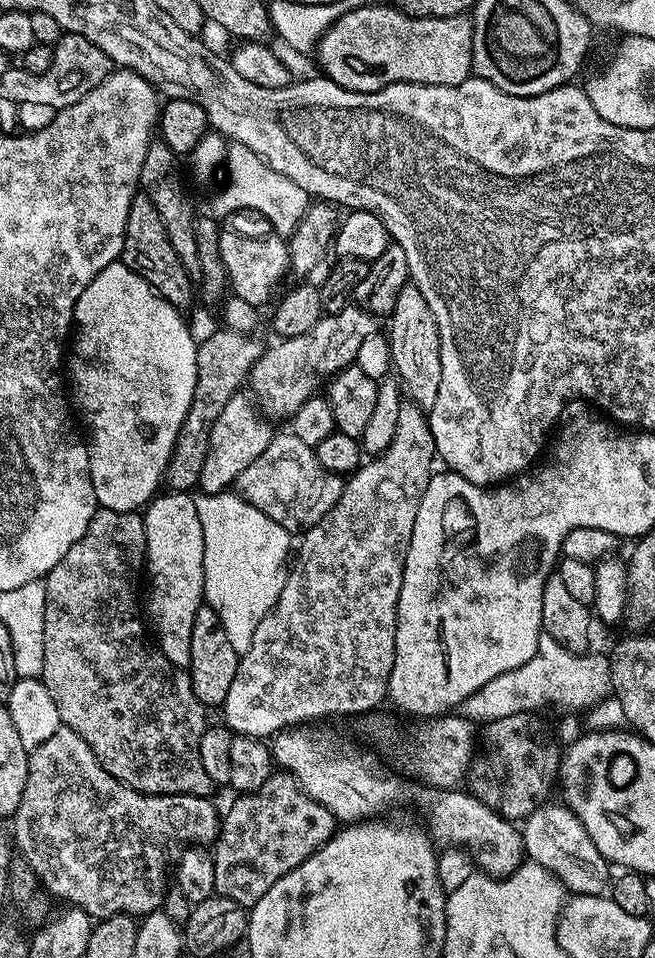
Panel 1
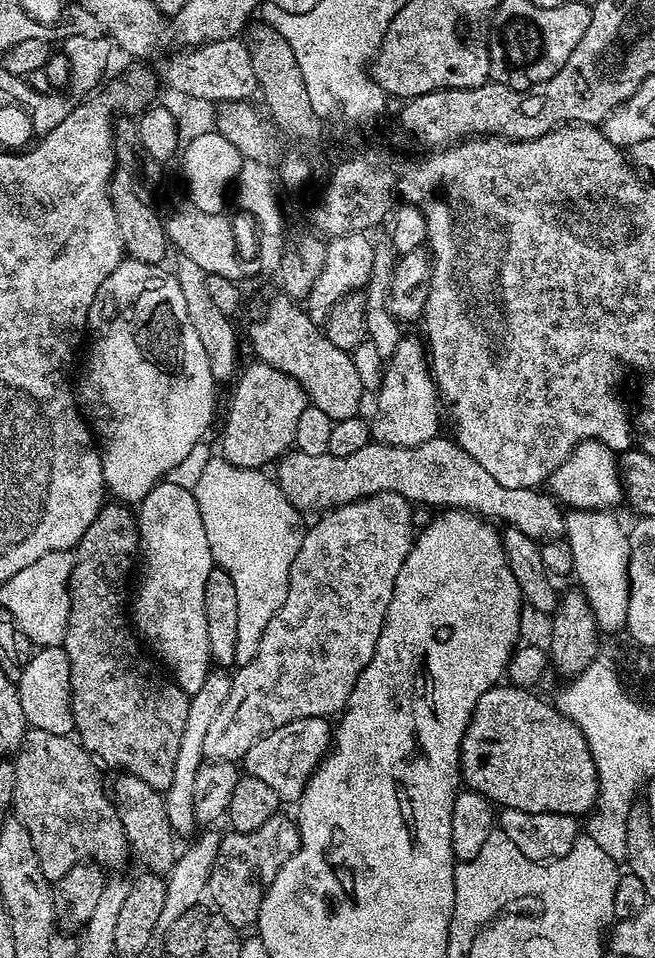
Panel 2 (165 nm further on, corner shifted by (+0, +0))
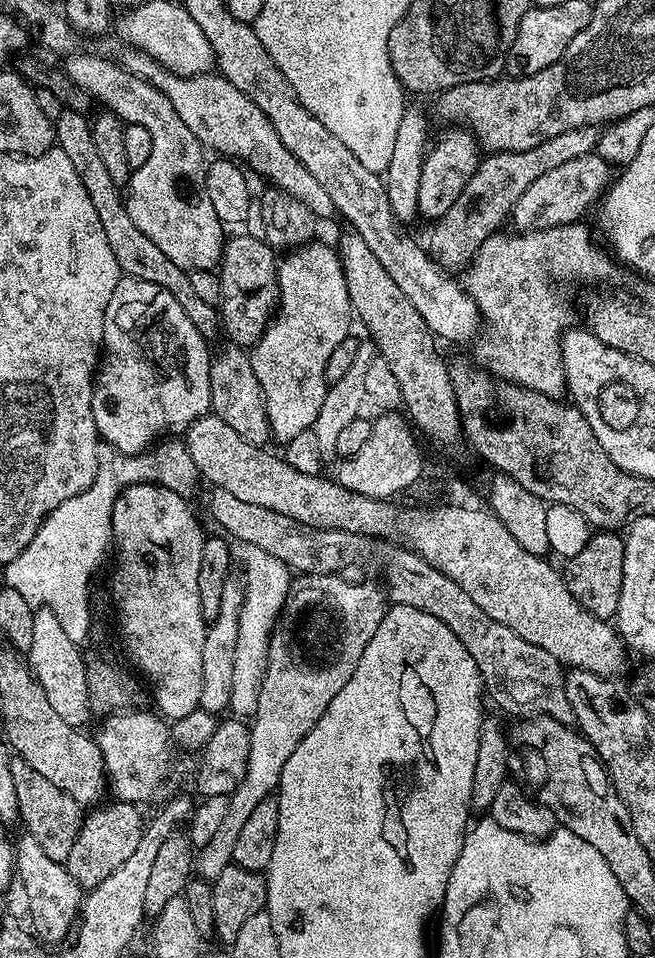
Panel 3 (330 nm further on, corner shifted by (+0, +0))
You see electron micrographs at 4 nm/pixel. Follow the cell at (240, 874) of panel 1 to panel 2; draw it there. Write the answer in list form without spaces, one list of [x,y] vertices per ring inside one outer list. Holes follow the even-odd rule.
[[[291,815],[271,816],[258,830],[253,832],[233,832],[221,835],[220,849],[214,858],[214,870],[210,870],[207,899],[212,899],[215,911],[230,926],[247,930],[260,919],[260,907],[282,866],[298,850],[300,832]]]

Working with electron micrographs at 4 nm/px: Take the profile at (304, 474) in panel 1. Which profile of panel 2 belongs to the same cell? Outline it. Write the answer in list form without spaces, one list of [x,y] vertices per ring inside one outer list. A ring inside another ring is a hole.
[[[440,434],[430,442],[422,442],[422,446],[409,448],[369,442],[362,450],[345,456],[319,456],[289,450],[280,457],[275,468],[276,485],[304,514],[341,508],[343,504],[353,504],[379,492],[393,492],[402,494],[416,506],[433,504],[436,510],[462,508],[485,518],[505,520],[505,525],[522,530],[522,534],[537,542],[558,540],[565,535],[565,513],[555,496],[540,488],[507,488],[494,482],[490,473],[478,466],[455,439],[443,440]]]

